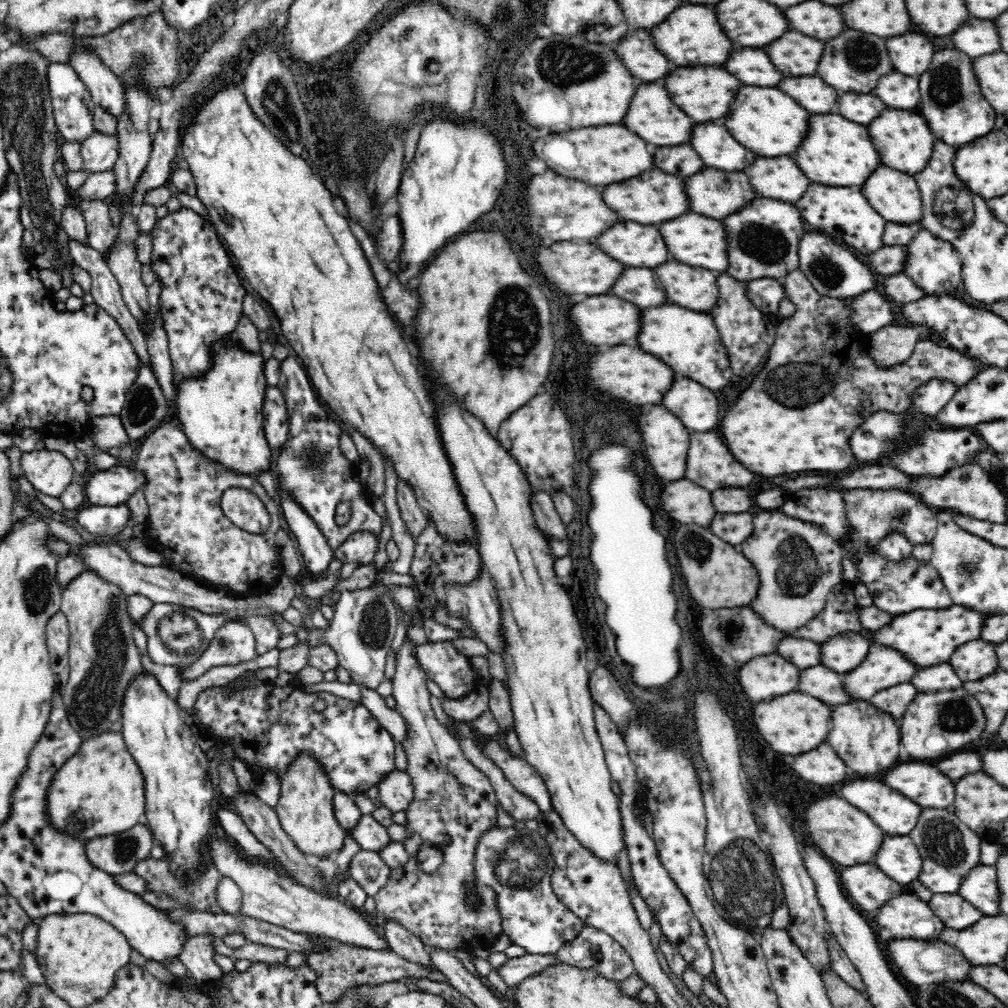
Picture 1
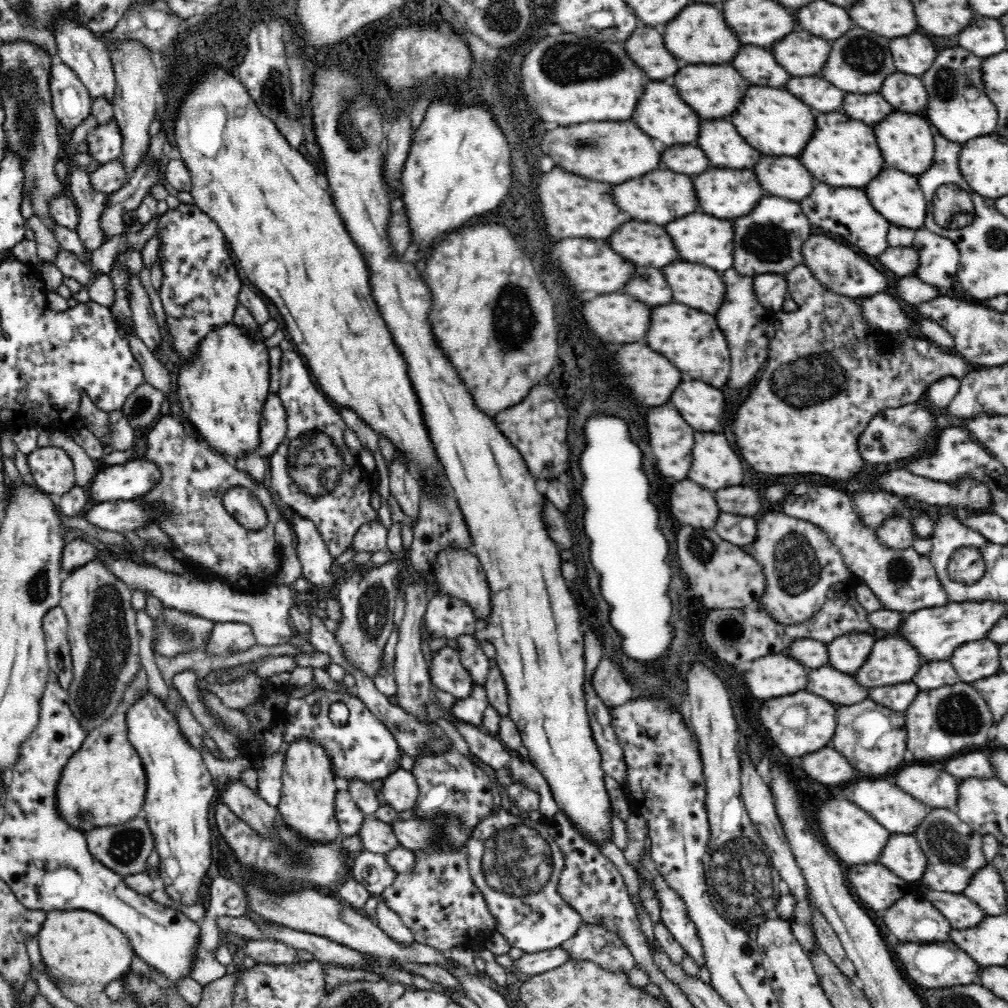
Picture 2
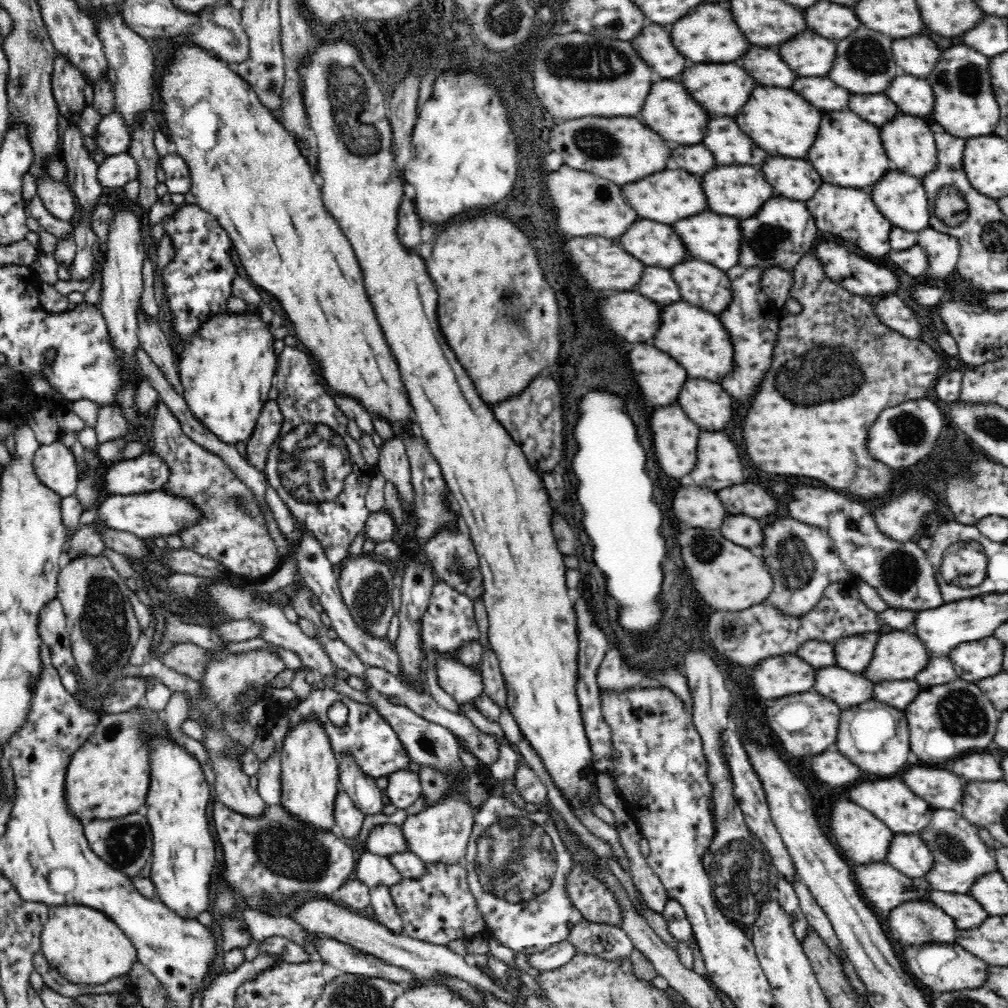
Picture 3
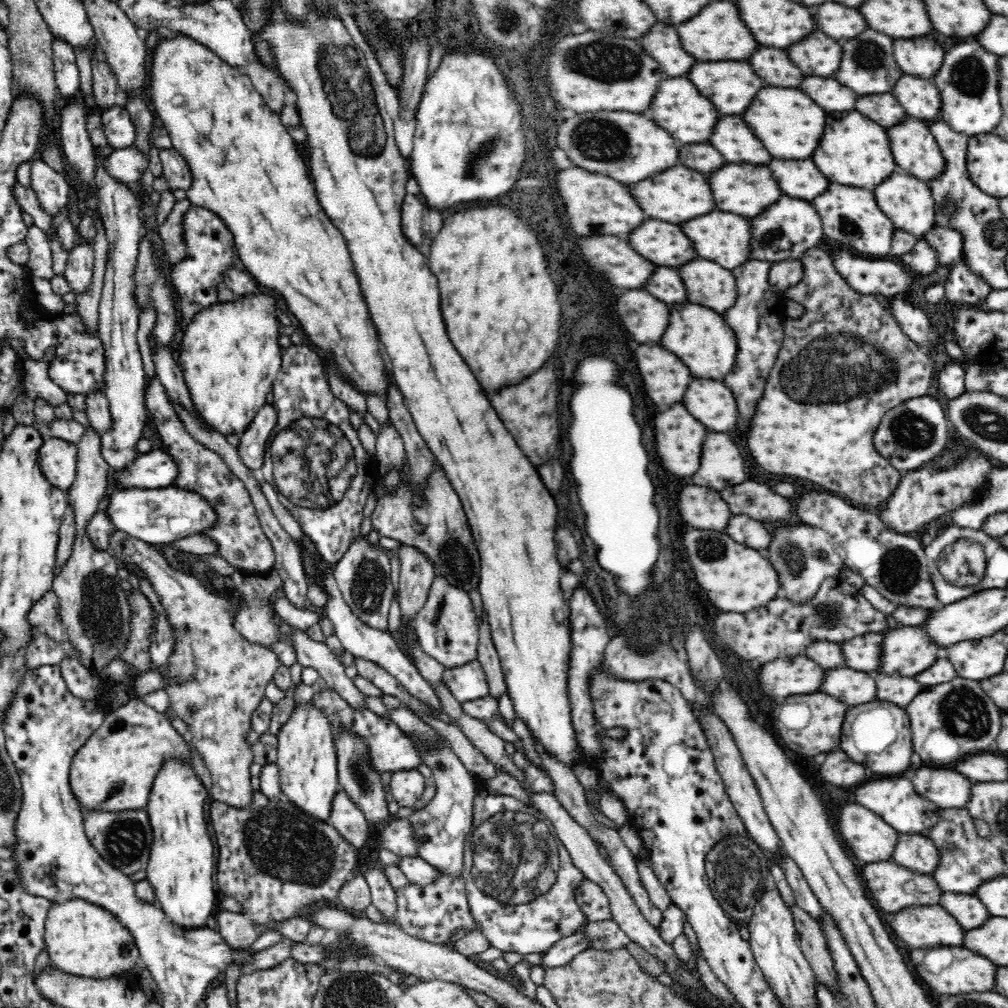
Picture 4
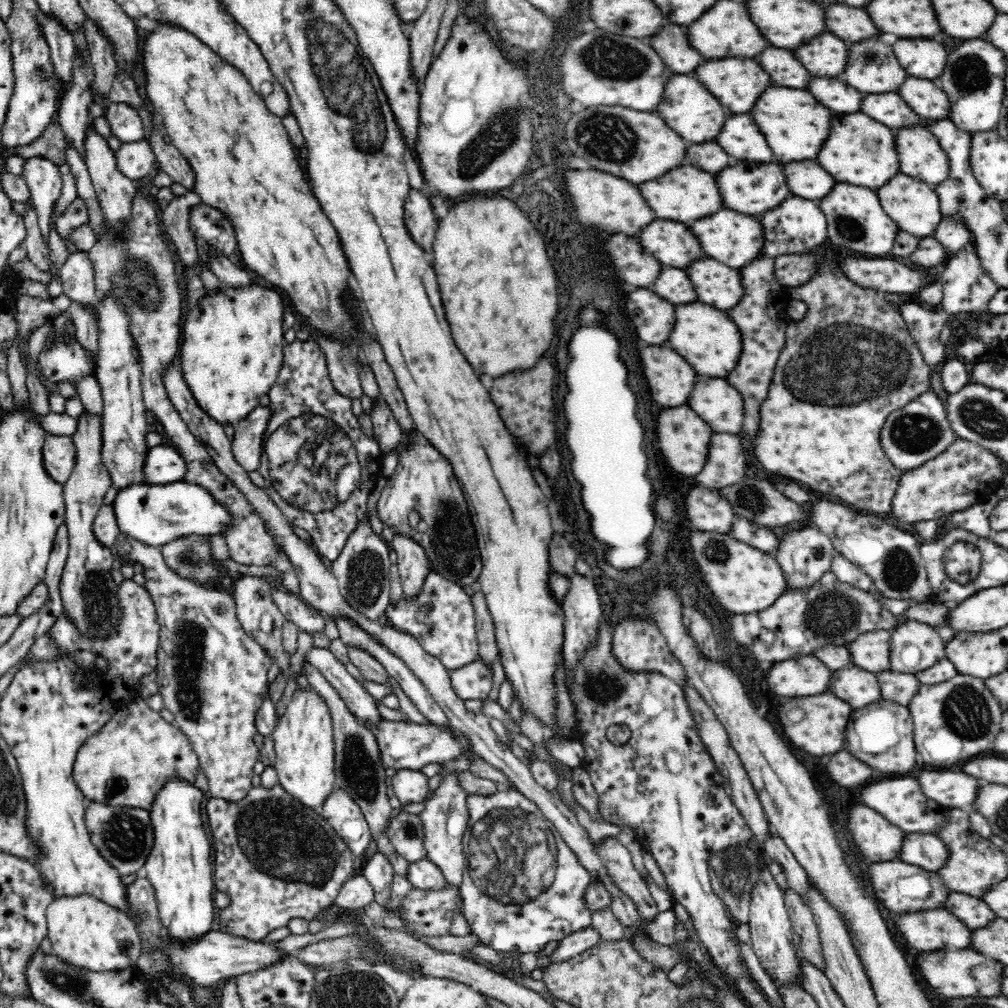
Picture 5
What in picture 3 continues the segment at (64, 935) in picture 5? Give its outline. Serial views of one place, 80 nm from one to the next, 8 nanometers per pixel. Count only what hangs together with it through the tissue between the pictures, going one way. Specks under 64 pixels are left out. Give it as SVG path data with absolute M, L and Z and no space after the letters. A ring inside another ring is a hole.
M82 905L49 909L40 948L49 966L72 984L106 984L112 978L128 975L137 961L136 949L122 929L103 912Z

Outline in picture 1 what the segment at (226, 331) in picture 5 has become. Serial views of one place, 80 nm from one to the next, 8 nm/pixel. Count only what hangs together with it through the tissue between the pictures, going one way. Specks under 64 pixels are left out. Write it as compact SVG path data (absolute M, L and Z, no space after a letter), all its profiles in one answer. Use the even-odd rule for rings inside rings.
M232 338L225 343L218 343L211 348L212 372L200 378L183 380L177 386L176 422L184 431L190 445L200 451L208 461L226 467L236 475L244 475L258 481L264 472L273 473L273 463L276 456L265 437L265 414L263 403L266 388L269 384L264 376L265 360L260 353L250 353L236 345Z

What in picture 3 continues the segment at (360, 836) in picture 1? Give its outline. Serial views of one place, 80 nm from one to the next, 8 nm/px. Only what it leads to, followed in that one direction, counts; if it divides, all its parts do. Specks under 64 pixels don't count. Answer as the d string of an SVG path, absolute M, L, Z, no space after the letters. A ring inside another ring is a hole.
M389 823L374 825L369 831L365 846L368 851L385 857L409 850L400 825Z

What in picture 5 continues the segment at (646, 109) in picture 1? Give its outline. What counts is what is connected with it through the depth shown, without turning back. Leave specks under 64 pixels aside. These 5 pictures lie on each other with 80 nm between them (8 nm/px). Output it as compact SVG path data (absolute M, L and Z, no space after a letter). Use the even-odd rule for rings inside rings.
M674 76L672 80L668 80L668 86L664 88L664 96L656 112L666 120L666 124L674 132L678 132L684 140L690 140L696 144L714 140L728 116L724 108L718 104L718 100L704 86L700 86L700 82L692 76Z

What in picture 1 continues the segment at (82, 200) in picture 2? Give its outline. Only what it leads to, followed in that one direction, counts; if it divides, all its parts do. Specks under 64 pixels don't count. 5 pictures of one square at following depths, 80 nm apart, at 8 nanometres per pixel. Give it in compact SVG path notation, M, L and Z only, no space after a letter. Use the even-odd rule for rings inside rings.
M84 201L80 203L86 225L88 225L89 246L105 254L118 235L116 226L112 225L112 218L108 206L104 201Z

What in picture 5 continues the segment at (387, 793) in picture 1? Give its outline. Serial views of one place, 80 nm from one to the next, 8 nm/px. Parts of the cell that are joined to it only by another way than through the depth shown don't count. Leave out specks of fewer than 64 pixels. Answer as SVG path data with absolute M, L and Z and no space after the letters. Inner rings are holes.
M397 770L389 780L391 794L397 796L402 806L426 801L429 792L428 779L419 770Z

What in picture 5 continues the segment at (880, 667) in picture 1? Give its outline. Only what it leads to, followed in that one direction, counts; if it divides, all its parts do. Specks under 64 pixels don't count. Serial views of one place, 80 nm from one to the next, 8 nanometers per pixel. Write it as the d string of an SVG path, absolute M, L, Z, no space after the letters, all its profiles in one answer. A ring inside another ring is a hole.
M907 622L891 630L890 666L892 672L915 675L946 658L945 640L934 627Z

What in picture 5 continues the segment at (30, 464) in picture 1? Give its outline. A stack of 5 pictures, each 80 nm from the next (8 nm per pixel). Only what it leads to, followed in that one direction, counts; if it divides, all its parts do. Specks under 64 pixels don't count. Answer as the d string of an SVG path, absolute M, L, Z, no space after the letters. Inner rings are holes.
M47 435L42 450L44 468L48 475L62 486L74 470L75 454L72 437Z

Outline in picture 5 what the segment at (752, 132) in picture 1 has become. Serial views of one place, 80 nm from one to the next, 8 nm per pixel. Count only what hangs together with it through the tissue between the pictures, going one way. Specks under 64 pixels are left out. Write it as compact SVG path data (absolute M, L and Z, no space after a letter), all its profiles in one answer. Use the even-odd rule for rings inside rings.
M770 86L760 94L750 114L780 162L816 158L830 132L830 110L818 104L818 100L806 90Z

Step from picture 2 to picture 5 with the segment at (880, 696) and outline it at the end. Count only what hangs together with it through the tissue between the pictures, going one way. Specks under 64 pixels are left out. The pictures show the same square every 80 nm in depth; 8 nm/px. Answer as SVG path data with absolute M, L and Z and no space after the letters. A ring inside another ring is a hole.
M882 670L875 673L880 685L881 703L897 703L908 706L920 690L921 682L916 675Z

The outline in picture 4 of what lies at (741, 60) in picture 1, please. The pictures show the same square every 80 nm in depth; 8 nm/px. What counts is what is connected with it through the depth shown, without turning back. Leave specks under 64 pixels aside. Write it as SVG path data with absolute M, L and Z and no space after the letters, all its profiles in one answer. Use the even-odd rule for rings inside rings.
M756 48L748 58L748 64L756 68L756 74L770 86L778 88L798 88L804 80L804 74L788 60L786 50L776 48Z

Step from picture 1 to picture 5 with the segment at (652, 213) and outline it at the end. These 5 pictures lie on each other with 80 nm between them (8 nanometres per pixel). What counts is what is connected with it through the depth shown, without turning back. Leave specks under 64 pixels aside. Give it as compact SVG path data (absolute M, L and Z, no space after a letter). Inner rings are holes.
M692 166L672 168L658 180L648 180L640 184L640 192L650 204L650 208L656 212L656 218L664 218L664 220L688 222L688 220L710 216L712 212L718 212L722 208L722 200L720 200L714 176Z

